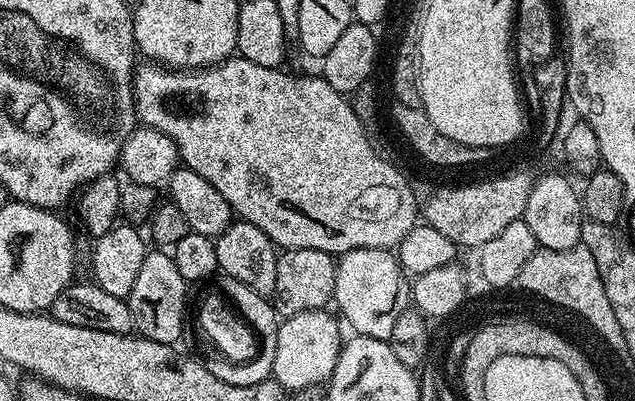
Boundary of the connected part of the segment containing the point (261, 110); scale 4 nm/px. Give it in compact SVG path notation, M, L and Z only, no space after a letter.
M234 55L228 61L223 61L219 65L212 66L208 69L187 69L178 71L156 63L141 63L136 66L133 75L133 106L137 108L138 122L146 129L158 129L163 131L163 135L167 135L175 143L177 148L178 158L183 162L184 168L195 171L199 175L203 175L207 179L207 183L211 183L211 187L215 187L215 191L219 191L219 195L223 195L223 199L227 199L227 203L232 207L234 214L240 220L250 221L255 223L255 227L259 227L259 231L263 231L263 235L267 235L273 240L274 245L278 250L284 251L286 249L314 249L315 251L327 251L334 255L340 255L351 251L352 249L388 249L390 251L396 250L397 246L401 244L401 240L407 235L407 231L411 231L414 225L419 221L419 197L415 192L414 186L405 186L405 181L390 169L389 165L381 165L371 151L373 141L365 132L365 127L360 119L357 117L357 110L351 104L350 98L346 94L335 91L335 87L331 87L331 83L327 83L324 76L317 75L317 77L292 77L289 73L281 73L280 68L272 69L271 67L259 67L259 63L251 63L247 59L243 59L239 55Z

